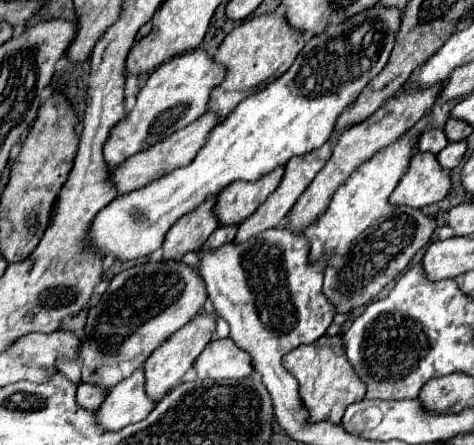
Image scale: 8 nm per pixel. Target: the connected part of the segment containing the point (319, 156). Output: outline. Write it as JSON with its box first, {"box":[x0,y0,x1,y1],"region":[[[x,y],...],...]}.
{"box":[233,143,331,245],"region":[[[325,143],[323,147],[319,147],[319,149],[311,151],[311,153],[293,157],[293,159],[285,165],[285,175],[283,175],[279,187],[267,197],[267,201],[261,205],[259,211],[255,211],[249,219],[245,219],[245,221],[239,225],[239,231],[237,231],[235,239],[233,239],[233,243],[239,245],[239,243],[243,243],[243,241],[247,241],[247,239],[251,239],[251,237],[255,237],[255,235],[267,231],[267,229],[279,227],[279,223],[287,217],[289,209],[291,209],[291,207],[295,205],[295,201],[299,199],[299,195],[307,189],[307,185],[313,181],[313,177],[319,173],[319,169],[323,169],[323,165],[329,161],[329,157],[331,157],[331,143]]]}

